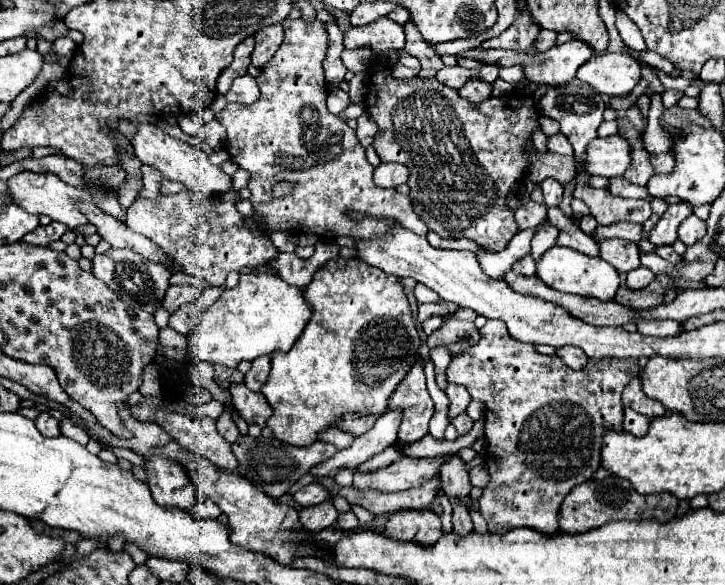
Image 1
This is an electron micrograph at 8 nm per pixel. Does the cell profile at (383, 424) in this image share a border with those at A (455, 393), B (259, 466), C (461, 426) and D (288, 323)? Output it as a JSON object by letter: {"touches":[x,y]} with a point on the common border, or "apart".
{"A":"apart","B":{"touches":[322,462]},"C":"apart","D":"apart"}

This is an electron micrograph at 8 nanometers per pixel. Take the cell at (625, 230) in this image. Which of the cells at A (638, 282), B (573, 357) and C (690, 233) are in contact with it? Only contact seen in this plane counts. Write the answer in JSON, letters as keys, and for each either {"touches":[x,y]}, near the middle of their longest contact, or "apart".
{"A":"apart","B":"apart","C":"apart"}

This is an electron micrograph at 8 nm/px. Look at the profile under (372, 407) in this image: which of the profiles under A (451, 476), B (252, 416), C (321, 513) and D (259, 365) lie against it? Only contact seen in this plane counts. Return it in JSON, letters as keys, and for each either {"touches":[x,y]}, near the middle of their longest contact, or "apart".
{"A":"apart","B":{"touches":[269,406]},"C":"apart","D":{"touches":[268,374]}}

